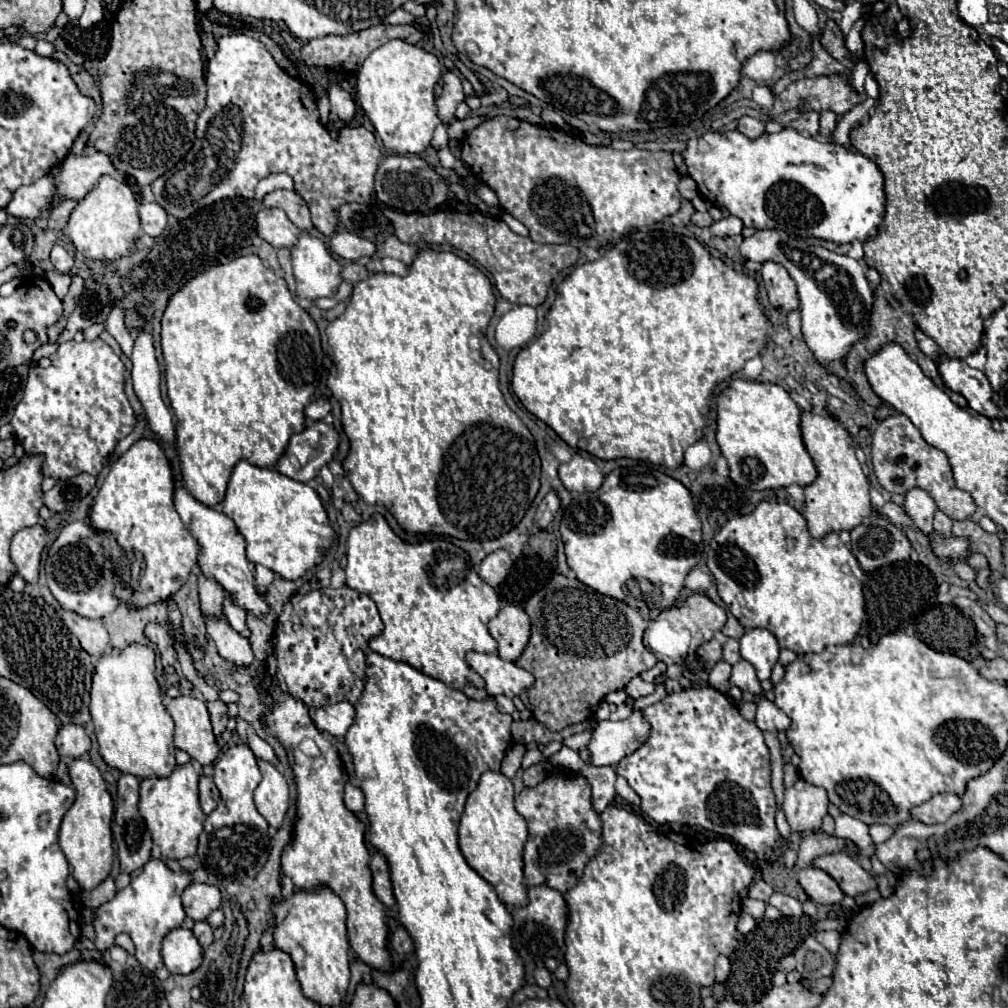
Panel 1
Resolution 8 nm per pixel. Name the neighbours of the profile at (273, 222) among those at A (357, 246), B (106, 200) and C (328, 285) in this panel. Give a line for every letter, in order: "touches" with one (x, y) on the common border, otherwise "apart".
A: apart
B: apart
C: touches (296, 241)

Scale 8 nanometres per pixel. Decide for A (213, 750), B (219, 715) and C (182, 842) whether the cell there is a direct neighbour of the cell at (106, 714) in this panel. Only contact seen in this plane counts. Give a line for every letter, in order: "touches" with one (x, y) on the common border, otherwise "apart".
A: touches (173, 723)
B: apart
C: touches (160, 777)

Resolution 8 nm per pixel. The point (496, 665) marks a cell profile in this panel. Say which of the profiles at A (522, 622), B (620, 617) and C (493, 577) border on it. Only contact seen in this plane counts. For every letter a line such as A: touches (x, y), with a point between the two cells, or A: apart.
A: touches (504, 658)
B: touches (527, 671)
C: apart

